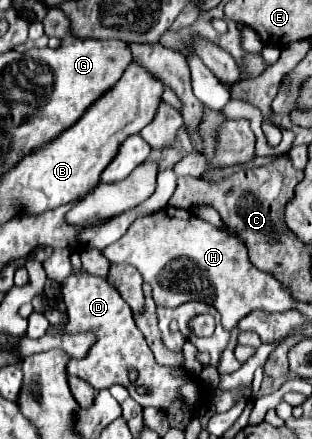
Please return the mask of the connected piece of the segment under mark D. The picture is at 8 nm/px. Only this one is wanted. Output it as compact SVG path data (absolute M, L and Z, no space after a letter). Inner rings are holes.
M71 275L63 281L63 299L69 311L69 333L77 331L93 331L97 335L97 343L91 347L91 351L79 359L79 361L69 361L67 371L69 375L77 375L83 381L91 383L97 391L99 389L109 389L109 385L123 385L127 387L129 395L139 403L139 405L151 405L159 411L167 411L169 405L175 399L181 399L179 395L179 385L191 379L191 373L185 373L181 379L173 377L173 367L161 367L157 365L153 351L149 349L143 333L137 329L133 321L133 313L129 305L121 299L117 289L109 285L101 277L93 275ZM135 367L139 371L139 377L135 381L129 379L127 369ZM139 387L149 387L149 395L141 395Z

